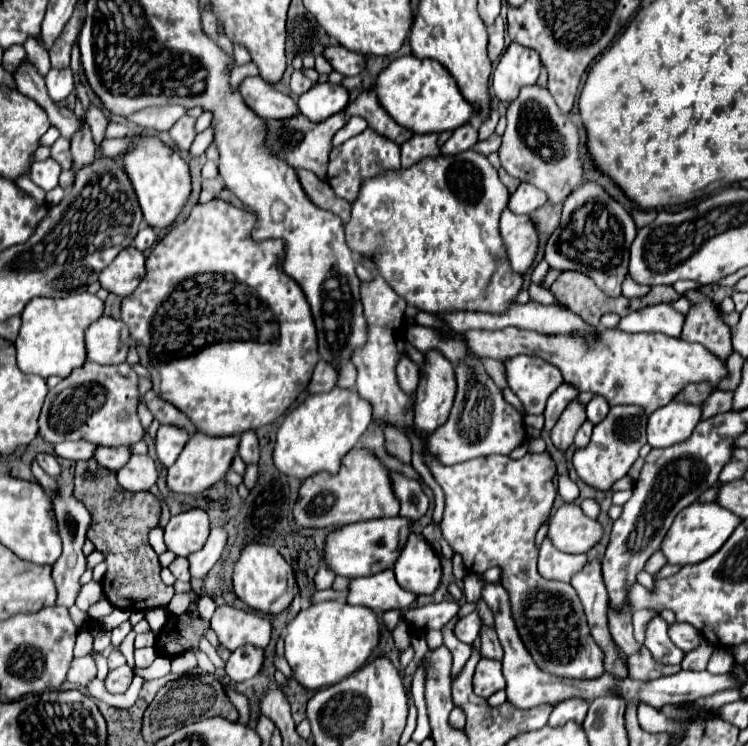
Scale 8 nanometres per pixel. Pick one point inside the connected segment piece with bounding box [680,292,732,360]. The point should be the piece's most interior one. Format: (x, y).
(703, 325)

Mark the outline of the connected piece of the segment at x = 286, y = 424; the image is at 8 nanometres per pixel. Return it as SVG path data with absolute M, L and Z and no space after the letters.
M336 386L330 392L312 394L284 418L276 436L274 464L282 474L300 480L306 480L308 476L322 470L336 474L340 470L342 458L358 444L370 422L372 404L358 396L354 388Z

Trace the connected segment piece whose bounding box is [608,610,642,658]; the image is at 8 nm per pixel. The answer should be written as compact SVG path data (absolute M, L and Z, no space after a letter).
M608 610L608 620L610 620L610 632L612 632L616 644L620 646L620 650L628 658L634 656L634 652L640 652L642 644L638 644L634 640L634 634L632 634L632 628L630 628L630 612L628 610L624 610L624 612Z

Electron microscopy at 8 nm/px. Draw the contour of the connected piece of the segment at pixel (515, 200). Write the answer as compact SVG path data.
M522 182L518 186L518 190L512 194L508 208L514 214L532 214L536 208L546 204L546 194L538 188L534 188L534 184L526 184Z

